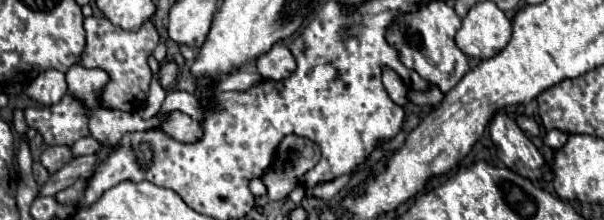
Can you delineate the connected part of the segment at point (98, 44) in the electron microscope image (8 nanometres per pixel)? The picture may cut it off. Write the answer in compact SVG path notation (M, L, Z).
M85 18L85 32L87 32L87 46L79 60L85 68L103 68L109 72L111 80L103 90L103 106L117 108L123 112L141 110L147 102L151 70L147 58L153 54L155 46L159 44L159 34L153 22L145 22L139 32L125 32L111 24L107 18Z

